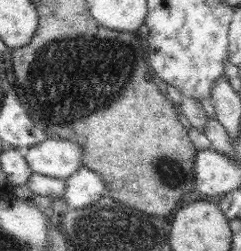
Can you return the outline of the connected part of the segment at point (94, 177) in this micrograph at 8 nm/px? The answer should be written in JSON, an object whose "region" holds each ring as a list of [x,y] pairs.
{"region":[[[90,168],[79,169],[65,183],[67,189],[64,201],[66,206],[72,208],[86,208],[106,194],[106,184],[102,176]]]}

